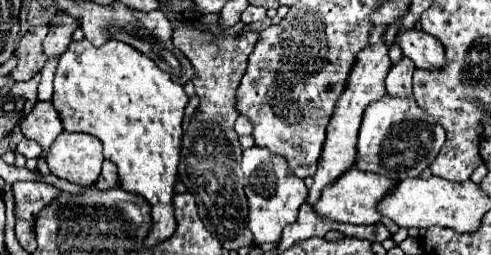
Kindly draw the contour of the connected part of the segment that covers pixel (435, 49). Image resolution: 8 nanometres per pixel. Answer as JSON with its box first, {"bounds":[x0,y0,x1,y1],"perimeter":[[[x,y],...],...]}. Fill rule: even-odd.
{"bounds":[399,29,447,71],"perimeter":[[[411,29],[411,31],[401,33],[399,45],[403,49],[403,55],[413,59],[415,67],[419,67],[419,69],[435,71],[435,69],[443,69],[447,63],[441,41],[425,31]]]}

